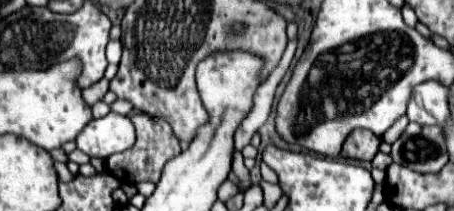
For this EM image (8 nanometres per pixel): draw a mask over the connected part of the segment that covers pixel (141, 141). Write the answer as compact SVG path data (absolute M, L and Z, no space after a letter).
M134 113L130 119L136 127L136 143L128 151L110 155L106 159L106 167L122 183L140 183L140 181L156 183L160 179L160 171L162 171L164 163L180 153L180 143L174 137L170 125L160 117L150 117L146 113Z

